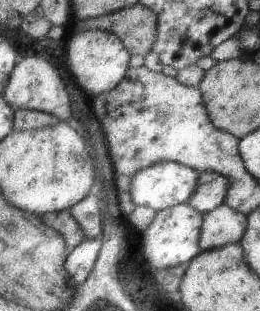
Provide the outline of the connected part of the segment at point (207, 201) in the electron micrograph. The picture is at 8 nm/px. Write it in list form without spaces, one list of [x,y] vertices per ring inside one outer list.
[[[203,172],[200,175],[197,191],[186,201],[204,214],[226,203],[232,183],[222,173]]]

